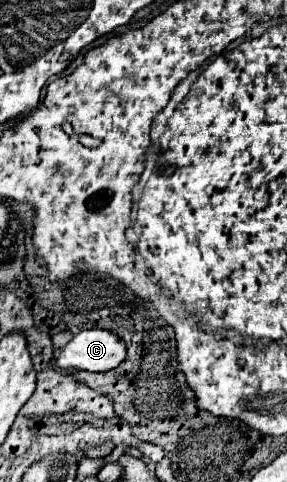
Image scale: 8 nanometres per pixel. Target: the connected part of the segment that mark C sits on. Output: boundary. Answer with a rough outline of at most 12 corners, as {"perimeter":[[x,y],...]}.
{"perimeter":[[100,328],[78,332],[56,358],[64,370],[108,372],[124,342]]}

